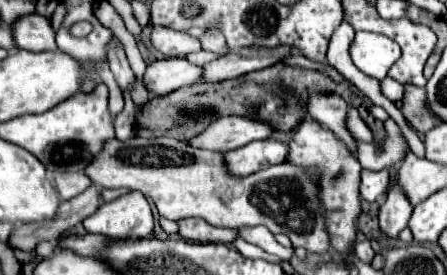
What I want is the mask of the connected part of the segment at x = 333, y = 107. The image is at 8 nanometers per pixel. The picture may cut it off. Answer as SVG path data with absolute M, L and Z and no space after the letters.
M311 93L309 97L309 117L323 125L327 131L331 131L335 137L339 137L347 149L357 155L357 141L349 133L347 127L347 111L349 105L343 101L343 97L337 95L319 95Z

